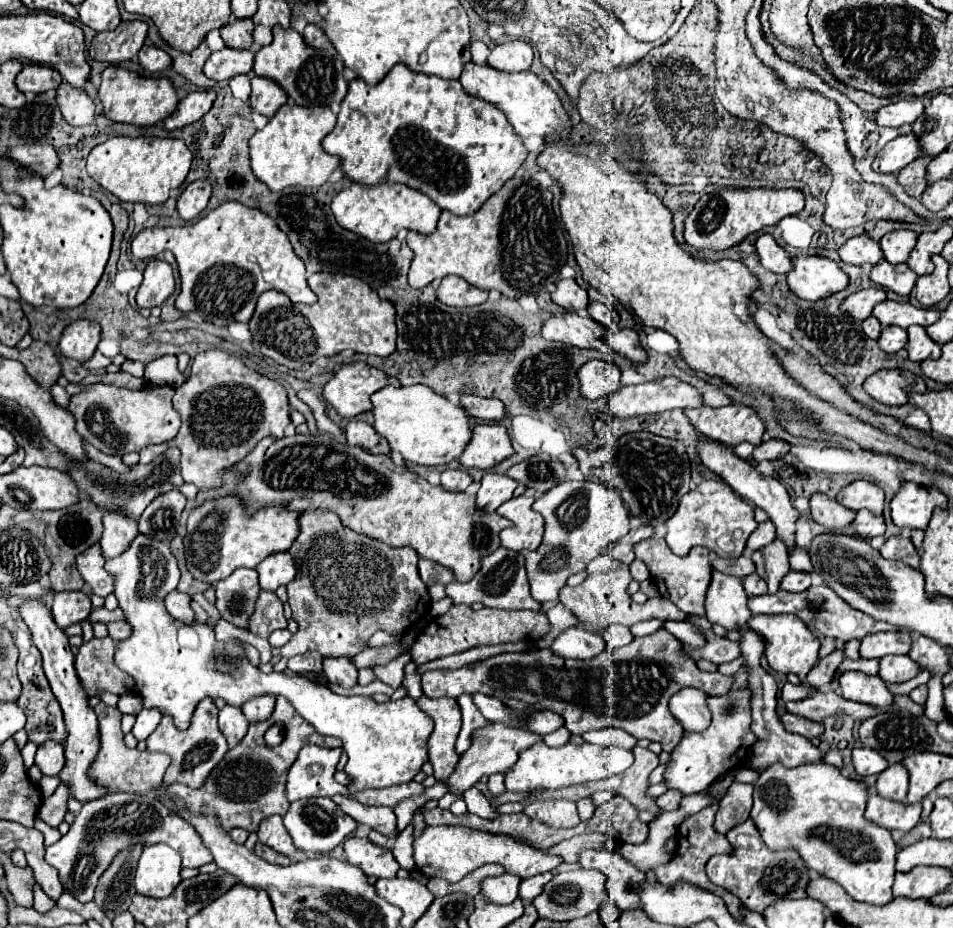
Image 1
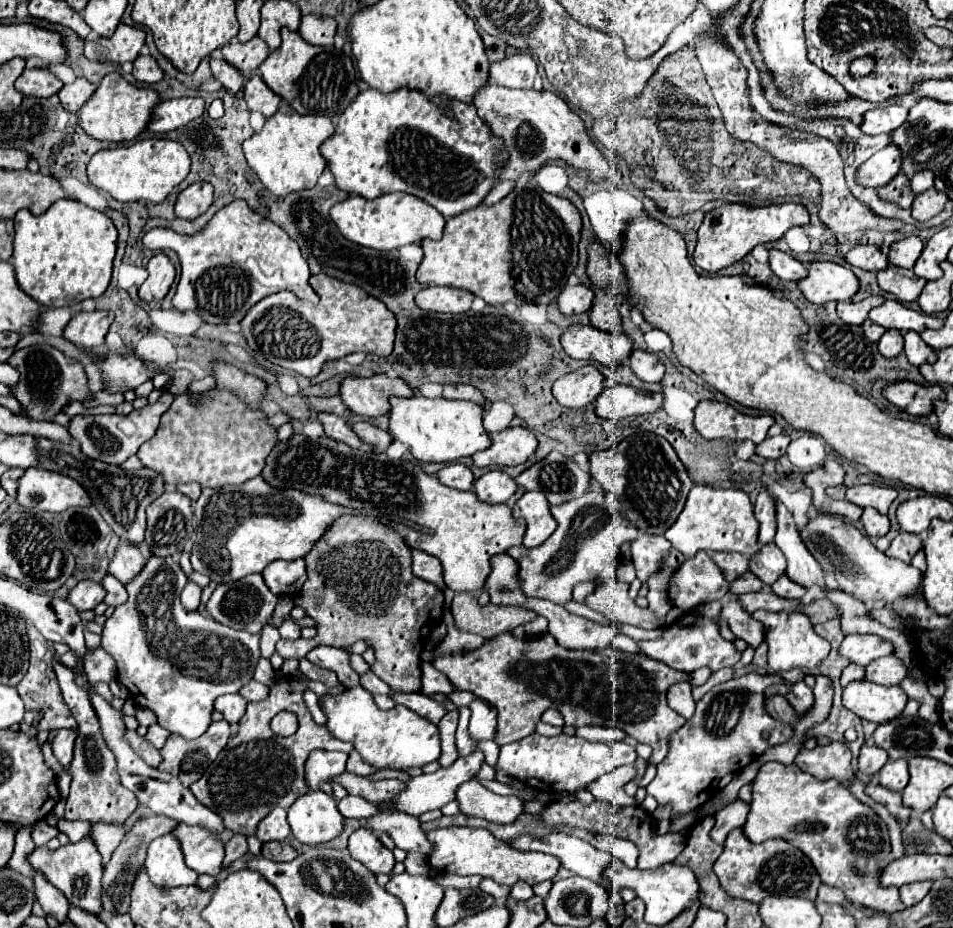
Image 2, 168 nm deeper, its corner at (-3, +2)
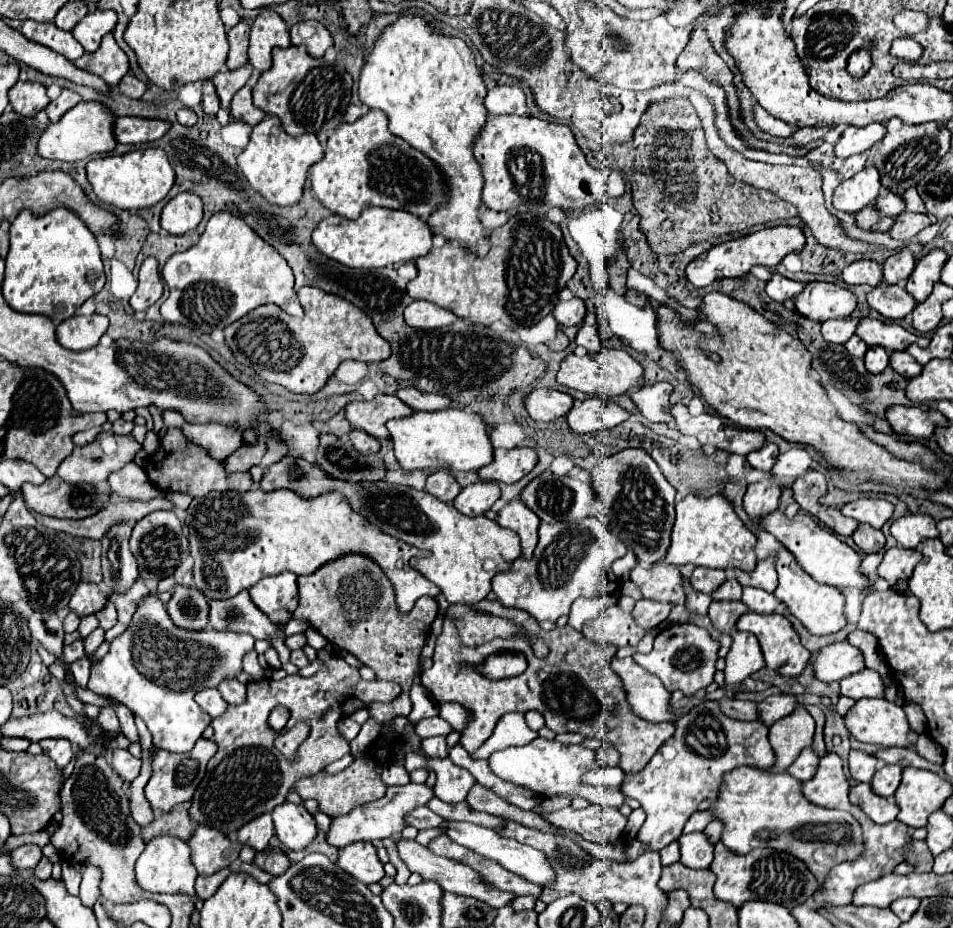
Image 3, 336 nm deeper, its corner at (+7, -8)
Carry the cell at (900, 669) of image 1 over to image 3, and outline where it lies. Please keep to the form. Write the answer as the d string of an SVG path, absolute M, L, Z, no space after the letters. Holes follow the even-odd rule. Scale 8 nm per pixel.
M861 670L853 676L847 676L839 682L841 694L853 700L861 698L881 698L883 696L883 682L875 670Z

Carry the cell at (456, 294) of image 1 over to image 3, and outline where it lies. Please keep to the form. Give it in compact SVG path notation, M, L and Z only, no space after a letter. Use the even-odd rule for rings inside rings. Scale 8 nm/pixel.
M415 300L405 308L405 322L411 328L419 330L437 330L443 326L449 326L457 320L457 316L433 302Z

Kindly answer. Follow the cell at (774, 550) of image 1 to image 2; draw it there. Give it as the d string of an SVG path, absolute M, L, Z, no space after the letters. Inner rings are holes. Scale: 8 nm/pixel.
M771 542L765 544L759 554L751 558L751 568L749 568L765 586L771 586L783 572L785 572L785 556L783 552Z

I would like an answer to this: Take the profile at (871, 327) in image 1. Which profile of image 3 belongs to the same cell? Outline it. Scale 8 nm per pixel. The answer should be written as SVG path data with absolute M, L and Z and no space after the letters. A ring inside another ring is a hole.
M853 336L847 344L845 344L845 348L849 350L849 354L851 356L855 356L855 358L863 358L865 356L865 352L867 352L867 346L863 344L863 340L859 338L859 336Z

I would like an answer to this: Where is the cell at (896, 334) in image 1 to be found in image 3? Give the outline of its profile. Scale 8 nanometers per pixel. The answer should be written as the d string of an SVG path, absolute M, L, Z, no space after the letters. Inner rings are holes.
M873 346L873 348L867 350L867 354L865 354L863 360L865 360L865 368L867 368L871 374L879 374L879 372L883 372L883 370L887 368L887 364L889 364L889 354L887 354L887 350L881 348L881 346Z

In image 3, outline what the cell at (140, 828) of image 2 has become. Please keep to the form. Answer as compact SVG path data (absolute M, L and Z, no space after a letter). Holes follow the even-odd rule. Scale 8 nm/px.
M173 808L143 828L143 840L149 842L161 834L171 834L171 836L189 840L189 836L193 836L193 830L195 830L195 826L191 824L189 812Z

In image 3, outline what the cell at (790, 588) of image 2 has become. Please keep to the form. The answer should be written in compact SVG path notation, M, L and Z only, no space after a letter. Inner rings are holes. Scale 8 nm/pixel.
M743 588L741 602L747 604L747 608L757 614L771 614L775 610L775 606L779 604L779 600L773 594L763 592L759 588Z

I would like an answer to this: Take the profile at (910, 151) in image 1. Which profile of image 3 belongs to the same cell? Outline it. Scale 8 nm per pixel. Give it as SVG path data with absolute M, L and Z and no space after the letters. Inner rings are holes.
M865 166L859 174L843 180L833 192L833 206L841 212L855 214L867 204L871 204L879 194L881 182L875 166Z

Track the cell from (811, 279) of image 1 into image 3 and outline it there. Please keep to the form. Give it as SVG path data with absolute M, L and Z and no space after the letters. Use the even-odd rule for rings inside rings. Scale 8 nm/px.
M811 282L793 304L801 316L825 322L829 318L847 318L857 306L857 296L831 282Z

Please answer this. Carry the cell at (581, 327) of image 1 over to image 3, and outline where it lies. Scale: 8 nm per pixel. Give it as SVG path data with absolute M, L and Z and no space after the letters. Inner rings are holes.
M605 350L595 356L593 354L585 354L585 356L571 354L561 362L561 368L557 372L559 384L585 392L585 394L593 394L593 396L599 394L605 400L641 388L643 386L641 378L643 378L643 366L623 350Z

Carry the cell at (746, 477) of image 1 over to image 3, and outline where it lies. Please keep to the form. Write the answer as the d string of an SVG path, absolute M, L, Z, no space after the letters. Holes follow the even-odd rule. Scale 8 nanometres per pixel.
M785 548L777 550L777 574L779 574L779 586L775 590L775 596L789 608L789 612L815 636L835 634L845 628L847 616L845 616L845 596L833 588L825 586L817 580L813 580L799 564L793 560L793 554Z

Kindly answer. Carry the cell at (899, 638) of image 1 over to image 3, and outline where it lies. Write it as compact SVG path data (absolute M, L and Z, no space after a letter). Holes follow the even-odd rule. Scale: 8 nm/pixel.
M847 640L821 648L817 660L813 662L817 680L827 682L827 684L837 682L845 676L851 676L863 668L865 666L863 666L861 650L851 646Z

